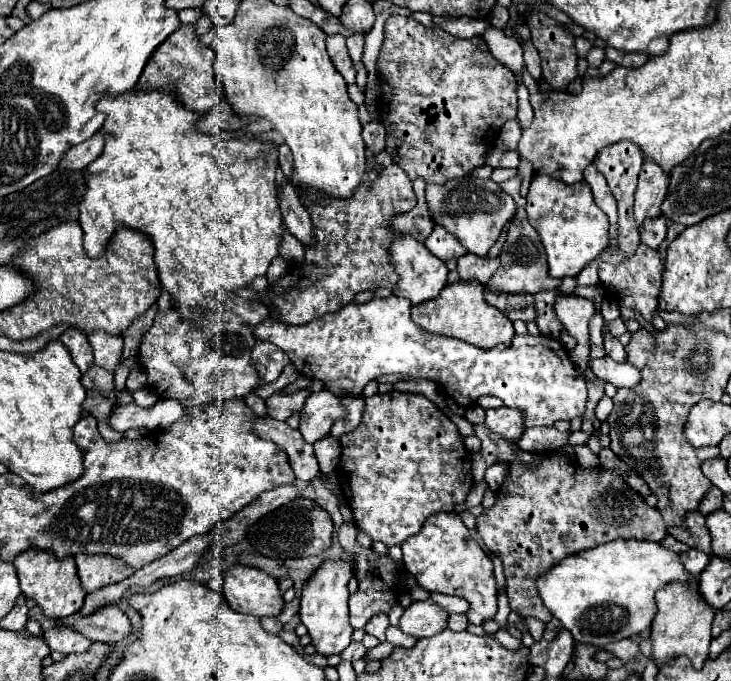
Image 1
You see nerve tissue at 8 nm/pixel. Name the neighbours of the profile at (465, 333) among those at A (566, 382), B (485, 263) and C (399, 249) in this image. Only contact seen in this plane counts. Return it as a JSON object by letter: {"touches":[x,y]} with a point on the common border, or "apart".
{"A":{"touches":[456,337]},"B":{"touches":[473,280]},"C":{"touches":[432,297]}}

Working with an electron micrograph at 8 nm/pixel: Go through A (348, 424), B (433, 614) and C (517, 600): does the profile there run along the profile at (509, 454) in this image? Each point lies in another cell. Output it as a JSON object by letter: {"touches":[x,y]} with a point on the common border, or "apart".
{"A":"apart","B":"apart","C":{"touches":[523,462]}}

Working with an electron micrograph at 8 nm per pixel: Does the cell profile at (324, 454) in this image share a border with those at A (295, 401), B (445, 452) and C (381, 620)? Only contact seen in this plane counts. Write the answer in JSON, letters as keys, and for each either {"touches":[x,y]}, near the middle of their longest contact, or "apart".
{"A":"apart","B":{"touches":[340,455]},"C":"apart"}

